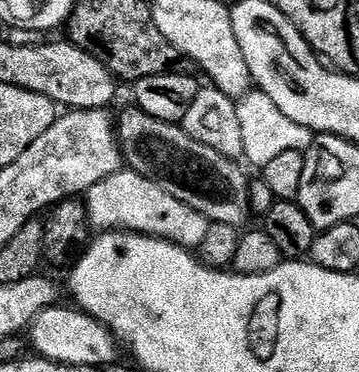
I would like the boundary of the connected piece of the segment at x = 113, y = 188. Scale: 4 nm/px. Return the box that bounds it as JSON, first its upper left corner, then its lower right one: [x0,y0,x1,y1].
[84,171,211,251]

